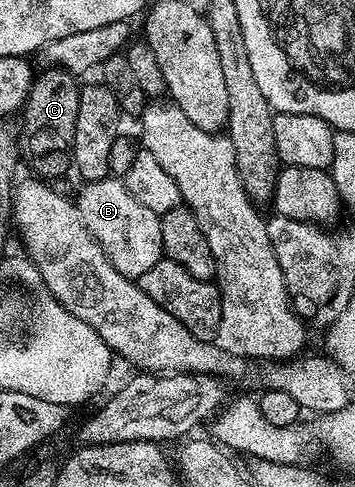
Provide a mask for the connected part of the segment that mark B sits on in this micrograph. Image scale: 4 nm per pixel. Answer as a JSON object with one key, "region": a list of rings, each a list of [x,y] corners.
{"region":[[[108,175],[100,181],[88,181],[82,187],[84,189],[77,196],[81,219],[85,219],[85,227],[89,227],[93,239],[101,243],[105,255],[121,275],[137,279],[145,275],[153,263],[164,260],[160,214],[137,203],[120,178]]]}

